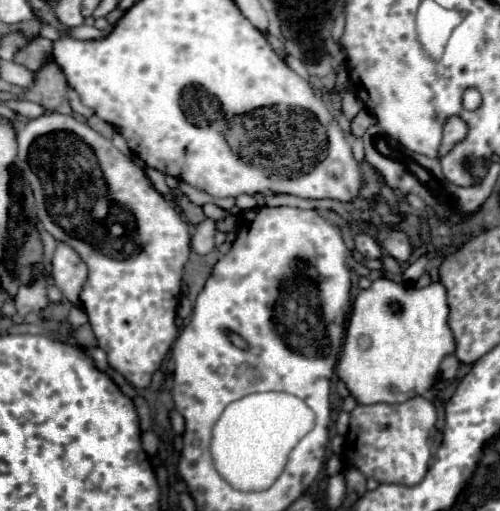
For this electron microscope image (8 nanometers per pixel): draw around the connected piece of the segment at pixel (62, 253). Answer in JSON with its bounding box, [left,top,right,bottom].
[52,241,86,303]

